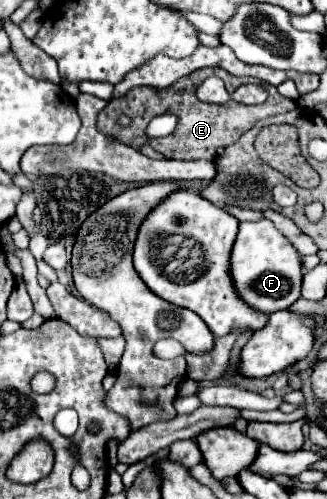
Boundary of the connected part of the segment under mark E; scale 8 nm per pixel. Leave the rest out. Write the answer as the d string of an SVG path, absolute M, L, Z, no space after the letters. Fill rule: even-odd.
M201 68L201 70L195 70L193 74L185 76L185 78L179 78L175 84L171 84L169 88L149 88L149 86L139 86L139 88L133 88L129 90L123 98L119 100L109 100L109 104L105 106L105 110L99 114L99 120L97 120L97 128L107 134L107 136L113 136L133 148L139 148L141 144L151 144L157 152L161 152L167 160L215 160L215 152L217 148L225 148L225 146L231 146L233 142L237 142L237 138L249 130L257 120L261 118L267 118L267 116L275 116L275 114L283 114L283 112L289 112L293 110L297 104L289 98L283 98L271 84L263 84L269 92L267 100L263 104L257 104L257 106L241 106L237 104L235 100L229 100L225 104L207 104L207 102L201 102L197 100L195 96L195 88L209 76L219 76L223 82L225 82L225 88L229 94L235 92L235 88L243 82L249 82L247 78L237 78L237 76L231 76L229 72L221 70L221 68ZM159 114L175 114L179 118L177 122L177 128L171 136L165 136L165 138L153 138L149 140L145 136L145 126L151 118L159 116ZM119 116L129 116L131 118L131 124L125 128L125 126L119 126L117 124L117 118Z

